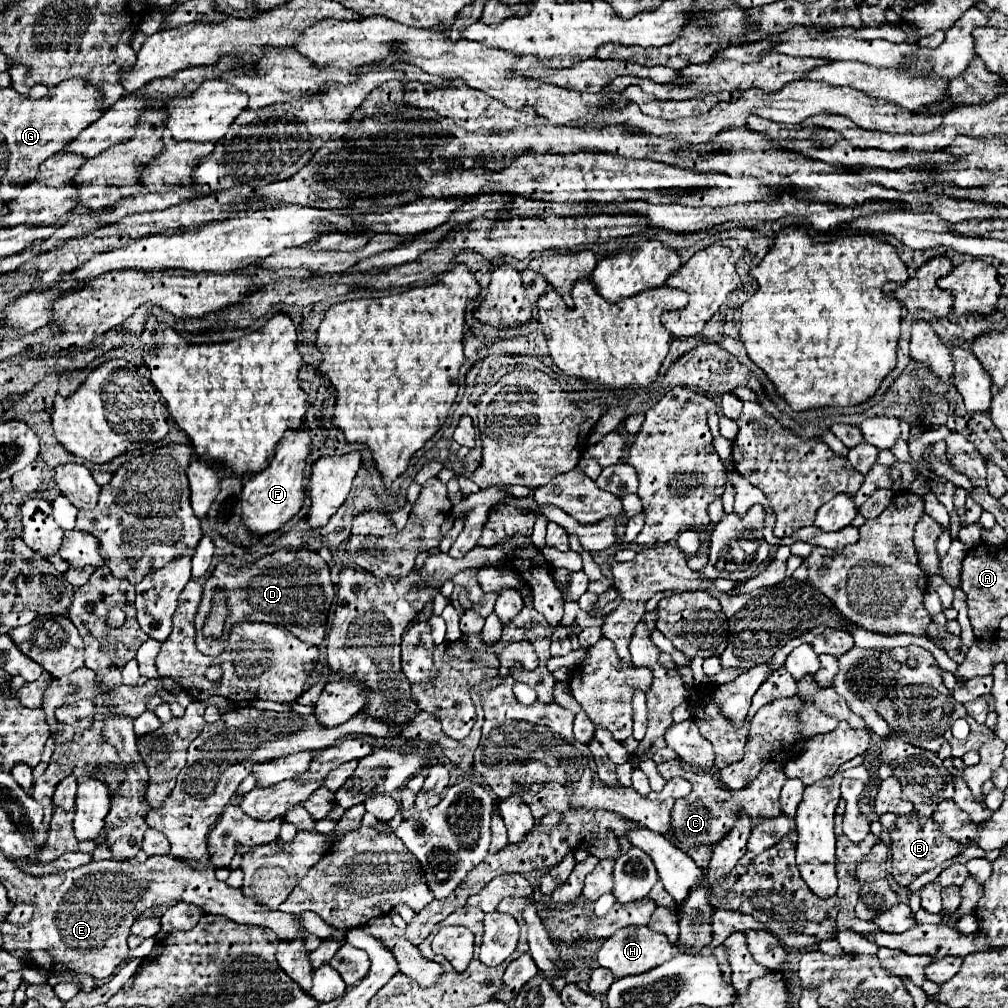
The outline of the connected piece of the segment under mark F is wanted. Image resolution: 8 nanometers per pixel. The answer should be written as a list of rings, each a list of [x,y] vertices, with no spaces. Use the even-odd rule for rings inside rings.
[[[305,427],[289,429],[275,449],[275,457],[267,465],[267,469],[253,473],[243,485],[243,521],[247,529],[255,535],[265,535],[277,531],[283,523],[287,523],[303,505],[305,499],[305,461],[311,451],[311,435]]]

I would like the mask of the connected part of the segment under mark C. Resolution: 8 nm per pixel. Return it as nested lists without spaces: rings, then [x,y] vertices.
[[[681,759],[667,761],[667,763],[659,765],[657,769],[665,779],[683,777],[683,779],[691,781],[691,785],[693,785],[693,791],[687,797],[675,801],[673,811],[671,811],[673,829],[667,833],[669,841],[683,853],[687,853],[689,849],[695,849],[699,845],[715,847],[733,829],[733,825],[741,819],[741,815],[747,815],[753,825],[759,825],[767,819],[775,819],[781,815],[779,793],[783,787],[783,781],[785,781],[785,773],[779,765],[775,765],[775,761],[767,763],[765,769],[753,779],[753,783],[749,783],[747,787],[737,789],[737,791],[725,789],[725,785],[721,785],[709,771],[685,769]]]

